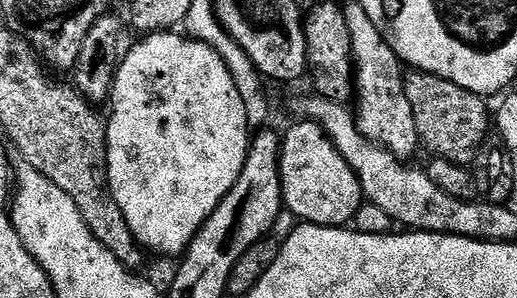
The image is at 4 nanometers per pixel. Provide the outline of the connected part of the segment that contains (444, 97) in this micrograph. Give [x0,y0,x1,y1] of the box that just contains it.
[406,71,491,166]

